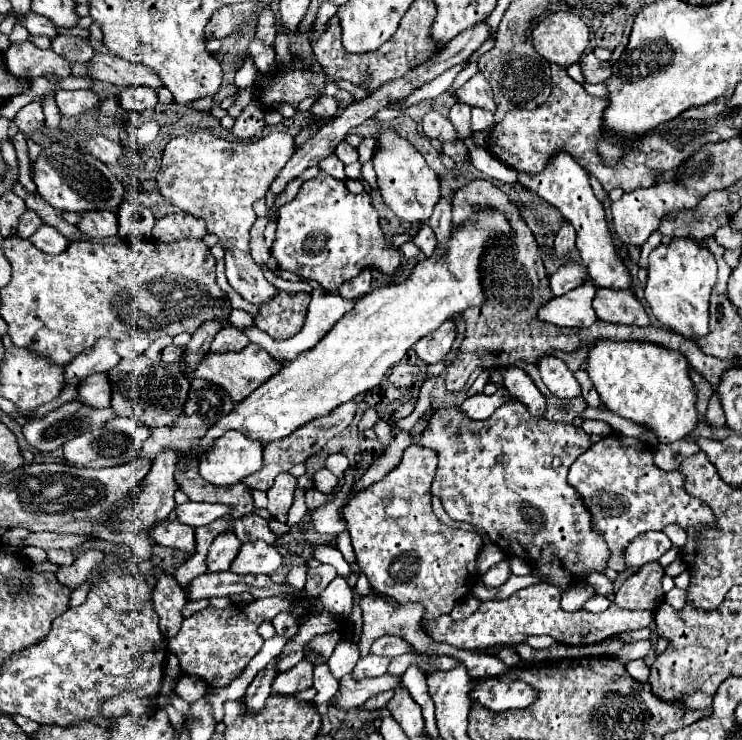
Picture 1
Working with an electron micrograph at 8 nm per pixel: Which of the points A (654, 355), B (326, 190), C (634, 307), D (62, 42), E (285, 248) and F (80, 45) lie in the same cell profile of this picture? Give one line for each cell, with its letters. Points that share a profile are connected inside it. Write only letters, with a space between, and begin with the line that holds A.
A
B E
C
D F

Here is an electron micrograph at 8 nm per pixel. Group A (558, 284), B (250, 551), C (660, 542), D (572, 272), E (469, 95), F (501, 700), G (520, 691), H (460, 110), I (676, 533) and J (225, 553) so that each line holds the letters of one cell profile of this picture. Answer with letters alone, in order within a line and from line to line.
A D
B
C
E
F G
H
I
J

